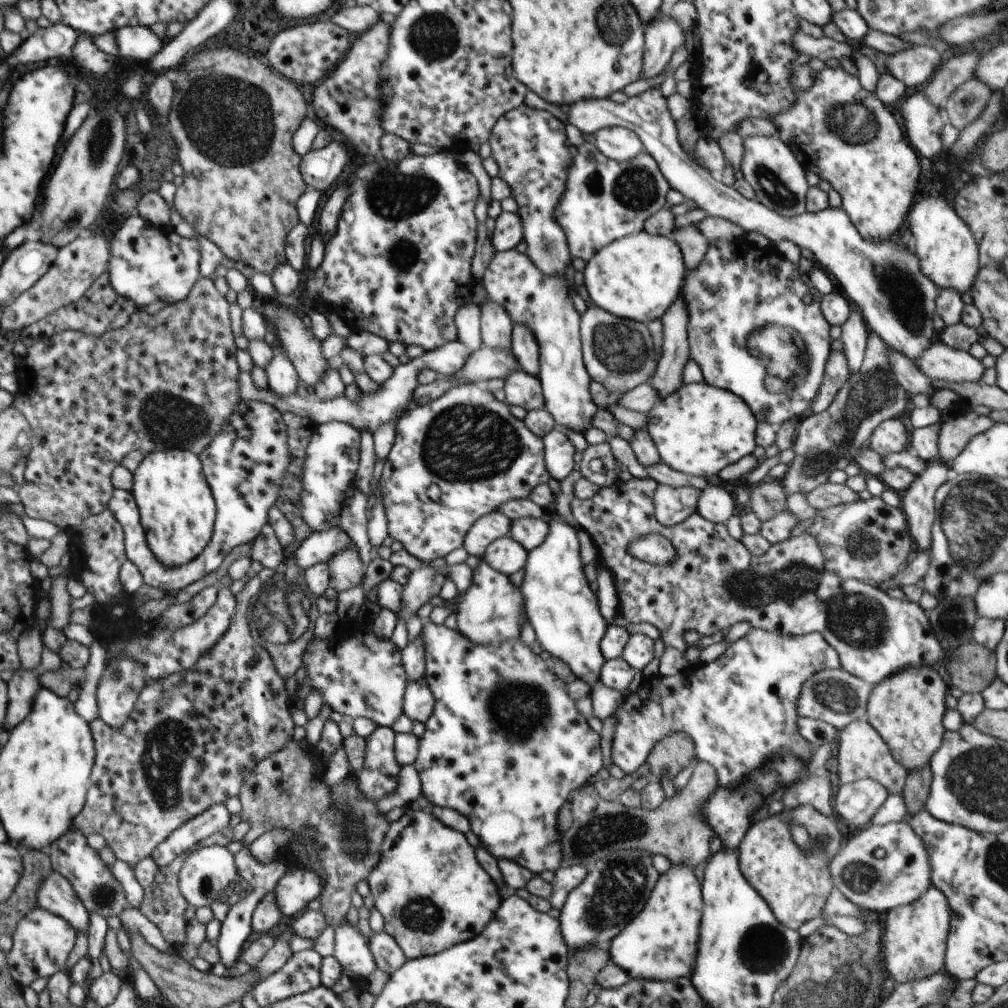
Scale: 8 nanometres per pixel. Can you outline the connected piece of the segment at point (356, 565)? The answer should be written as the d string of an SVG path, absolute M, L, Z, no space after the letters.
M353 544L352 547L334 555L329 564L329 587L338 593L358 586L364 579L365 566L359 552Z

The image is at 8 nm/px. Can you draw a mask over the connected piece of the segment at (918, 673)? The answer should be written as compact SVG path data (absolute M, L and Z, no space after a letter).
M936 668L904 669L875 685L867 704L866 720L876 729L892 756L908 773L929 765L932 755L942 746L946 732L943 725L945 698L949 690Z

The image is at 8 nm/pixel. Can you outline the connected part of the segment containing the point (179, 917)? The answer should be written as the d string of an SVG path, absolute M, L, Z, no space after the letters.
M226 827L220 832L210 835L208 838L202 839L197 842L191 849L188 849L186 853L179 854L168 866L159 867L156 873L154 882L143 888L142 902L140 903L139 910L150 920L158 926L164 940L171 944L173 948L180 947L186 940L187 921L184 919L184 911L188 908L187 900L182 896L179 889L179 872L184 864L184 861L195 851L202 847L209 847L212 845L218 845L226 847L228 843L232 842L232 828Z

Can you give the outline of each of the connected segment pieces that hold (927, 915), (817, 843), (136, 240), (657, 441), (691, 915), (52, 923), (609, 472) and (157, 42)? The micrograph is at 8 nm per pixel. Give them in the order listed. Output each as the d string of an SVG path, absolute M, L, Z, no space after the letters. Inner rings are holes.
M931 886L915 903L893 908L885 915L881 944L888 977L898 984L919 981L944 971L951 908L941 890Z
M802 805L752 822L737 848L739 867L774 916L784 926L797 931L804 922L823 914L833 887L829 864L839 852L840 844L842 836L836 820L824 816L813 806ZM791 823L803 826L808 831L810 840L807 852L793 841Z
M132 215L111 238L111 257L107 262L107 271L112 288L124 298L132 299L138 306L152 304L161 300L166 304L183 301L202 276L199 273L201 246L198 239L181 237L170 228L152 227L141 216Z
M705 382L682 384L647 414L647 431L661 459L674 470L708 479L728 465L752 455L759 423L742 398Z
M676 863L668 872L661 874L644 908L625 926L616 938L608 944L610 960L625 970L632 979L649 981L675 981L677 978L691 978L699 952L700 925L703 896L694 871L686 864Z
M36 906L16 925L14 944L6 954L10 963L10 973L23 988L30 986L37 978L50 978L60 971L68 972L66 960L76 936L77 930L65 918Z
M608 442L588 445L579 455L577 469L581 476L597 484L599 487L609 487L619 481L619 466Z
M122 27L114 33L119 58L134 60L140 64L147 64L165 43L149 27Z

